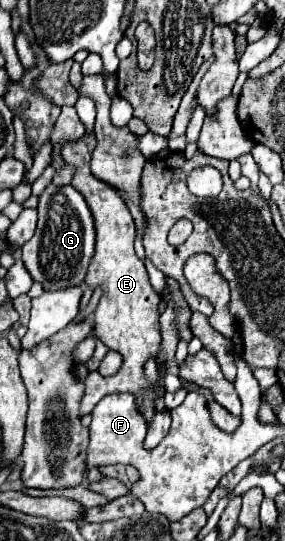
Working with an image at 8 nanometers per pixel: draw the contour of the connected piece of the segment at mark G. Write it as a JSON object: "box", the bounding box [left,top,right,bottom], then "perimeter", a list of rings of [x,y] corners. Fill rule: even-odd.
{"box":[22,185,94,291],"perimeter":[[[48,185],[40,195],[38,227],[34,237],[22,247],[22,261],[34,281],[40,281],[46,291],[82,285],[88,263],[94,255],[94,221],[84,197],[72,187]]]}

